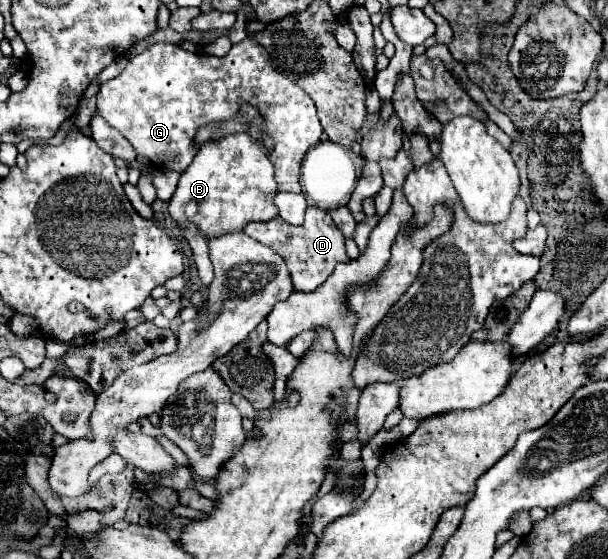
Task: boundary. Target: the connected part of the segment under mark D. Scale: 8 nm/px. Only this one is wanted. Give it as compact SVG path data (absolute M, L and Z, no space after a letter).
M309 206L309 210L313 214L307 214L305 222L301 226L291 226L285 220L281 220L281 216L277 216L271 222L255 222L255 224L249 224L245 228L245 234L249 234L251 238L267 244L269 248L273 248L275 252L279 252L285 258L287 268L289 268L291 278L293 278L293 286L299 292L317 290L329 278L335 264L349 260L349 256L345 252L343 234L333 224L331 216L325 210L319 210L319 208L313 208L313 206Z

